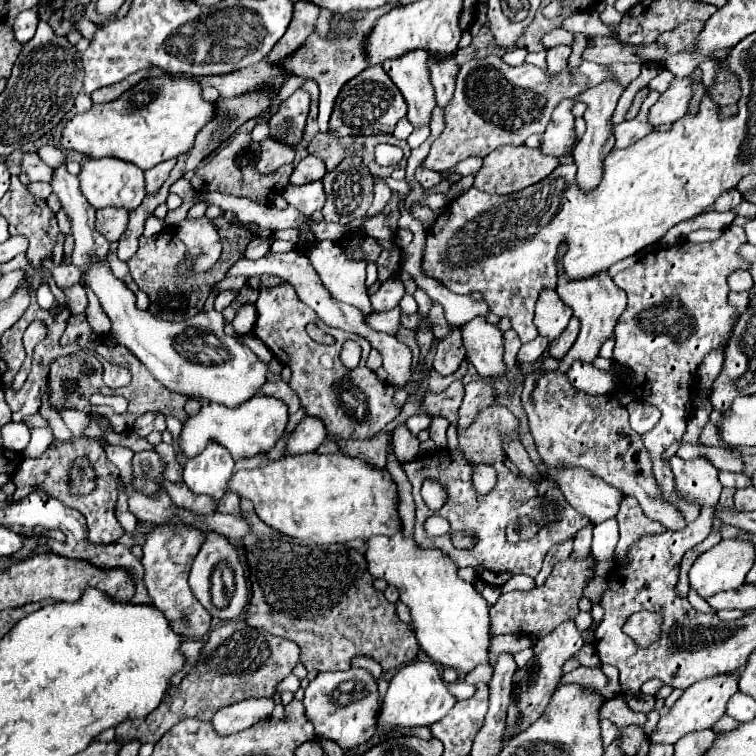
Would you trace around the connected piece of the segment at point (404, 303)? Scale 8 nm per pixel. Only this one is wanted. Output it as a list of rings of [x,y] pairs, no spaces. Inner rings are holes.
[[[408,292],[404,294],[404,298],[400,300],[400,310],[402,310],[402,316],[412,316],[418,312],[418,304],[412,294],[408,294]]]

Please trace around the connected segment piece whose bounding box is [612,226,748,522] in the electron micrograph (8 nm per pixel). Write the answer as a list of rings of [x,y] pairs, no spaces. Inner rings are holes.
[[[730,226],[712,242],[680,242],[670,248],[654,250],[614,276],[616,284],[628,294],[628,308],[614,328],[616,348],[612,360],[624,370],[626,388],[632,396],[662,412],[658,424],[646,432],[642,440],[652,454],[656,482],[662,486],[664,496],[674,494],[678,498],[678,508],[686,516],[686,522],[696,520],[700,508],[674,488],[670,462],[664,460],[662,454],[686,432],[686,418],[696,398],[694,378],[704,356],[712,350],[726,350],[728,346],[728,334],[740,312],[728,304],[730,290],[726,276],[736,268],[748,268],[736,254],[738,246],[744,242],[744,230],[740,226]]]

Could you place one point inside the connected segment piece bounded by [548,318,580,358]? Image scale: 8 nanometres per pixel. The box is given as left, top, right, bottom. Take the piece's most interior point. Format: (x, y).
(559, 347)

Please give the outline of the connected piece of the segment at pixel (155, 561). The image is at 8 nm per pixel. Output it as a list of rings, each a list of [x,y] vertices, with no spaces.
[[[172,516],[164,524],[152,526],[152,530],[144,536],[144,556],[142,556],[142,566],[144,566],[144,586],[156,604],[156,608],[172,622],[172,628],[186,636],[186,638],[202,638],[210,632],[210,622],[212,616],[194,600],[194,594],[190,592],[188,586],[188,574],[192,568],[192,562],[196,554],[200,552],[200,546],[204,542],[204,532],[184,524],[178,516]]]

